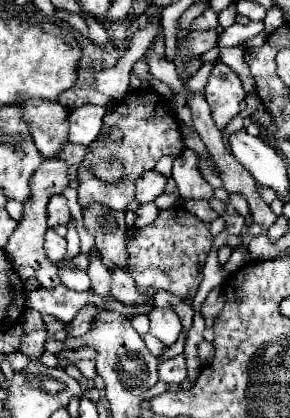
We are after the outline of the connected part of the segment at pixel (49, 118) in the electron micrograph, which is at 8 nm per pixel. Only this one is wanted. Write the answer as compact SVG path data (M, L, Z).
M23 100L17 102L23 110L23 120L29 124L29 132L41 156L55 158L67 142L67 114L69 110L51 100Z

